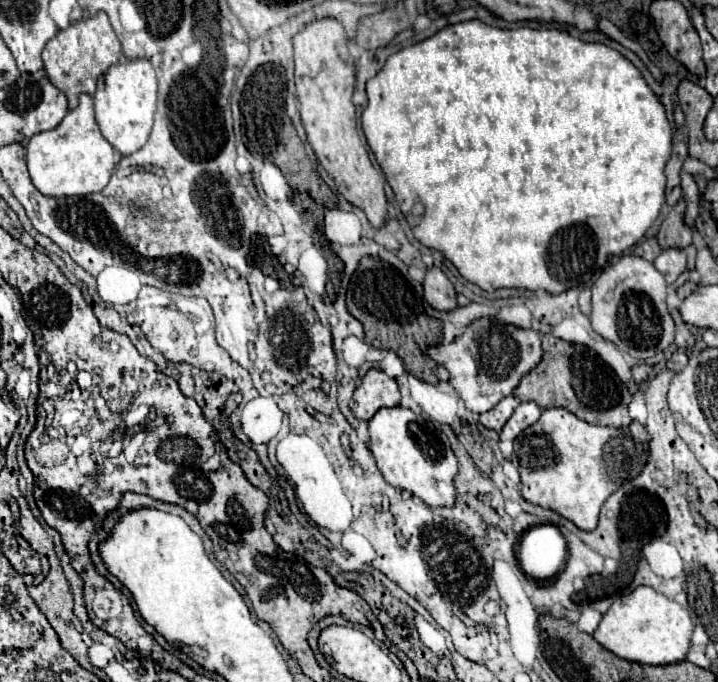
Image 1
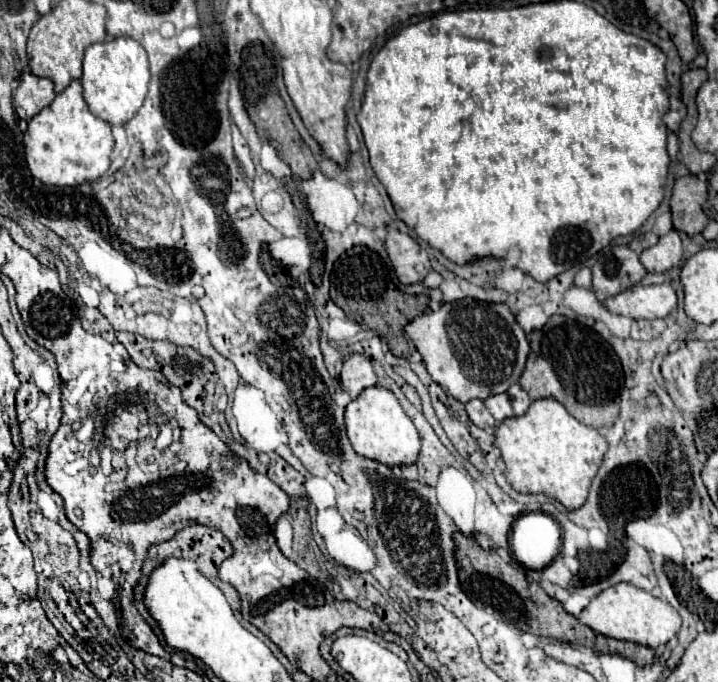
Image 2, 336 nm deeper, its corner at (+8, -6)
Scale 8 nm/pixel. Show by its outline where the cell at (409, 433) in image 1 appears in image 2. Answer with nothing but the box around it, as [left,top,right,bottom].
[345,386,421,468]

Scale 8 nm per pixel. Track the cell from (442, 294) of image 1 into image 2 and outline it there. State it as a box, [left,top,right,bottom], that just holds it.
[385,226,431,286]

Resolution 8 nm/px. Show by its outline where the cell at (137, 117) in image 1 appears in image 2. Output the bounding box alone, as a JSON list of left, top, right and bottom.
[83,38,149,126]

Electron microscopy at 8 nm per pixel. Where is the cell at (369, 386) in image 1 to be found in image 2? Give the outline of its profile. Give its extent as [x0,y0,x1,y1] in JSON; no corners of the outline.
[341,354,377,400]

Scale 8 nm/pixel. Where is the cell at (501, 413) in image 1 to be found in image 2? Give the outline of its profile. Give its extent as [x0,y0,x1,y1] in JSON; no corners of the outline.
[465,400,495,430]

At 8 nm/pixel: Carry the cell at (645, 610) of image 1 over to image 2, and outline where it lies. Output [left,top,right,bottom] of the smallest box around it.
[579,582,681,648]

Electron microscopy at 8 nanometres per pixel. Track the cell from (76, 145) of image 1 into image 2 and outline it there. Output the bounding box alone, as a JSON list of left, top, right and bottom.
[23,80,113,186]

